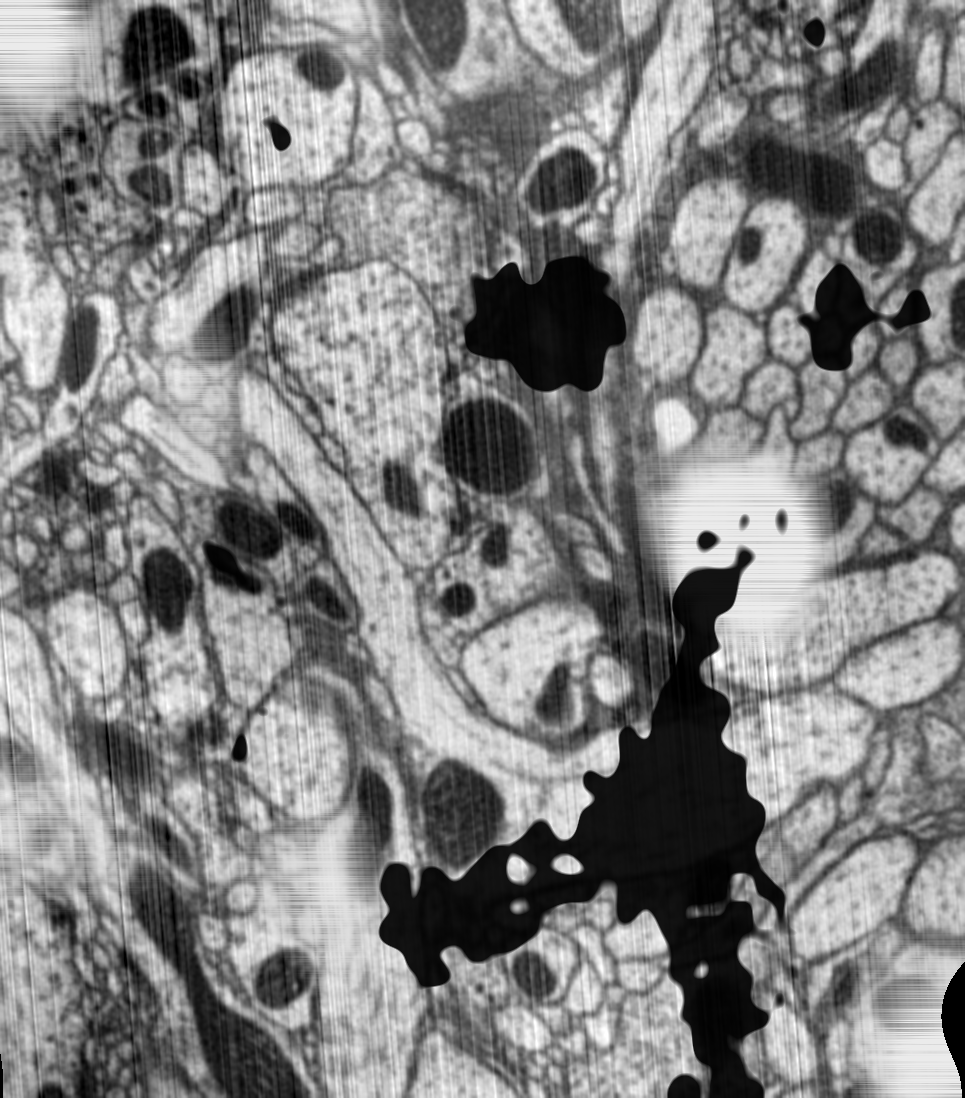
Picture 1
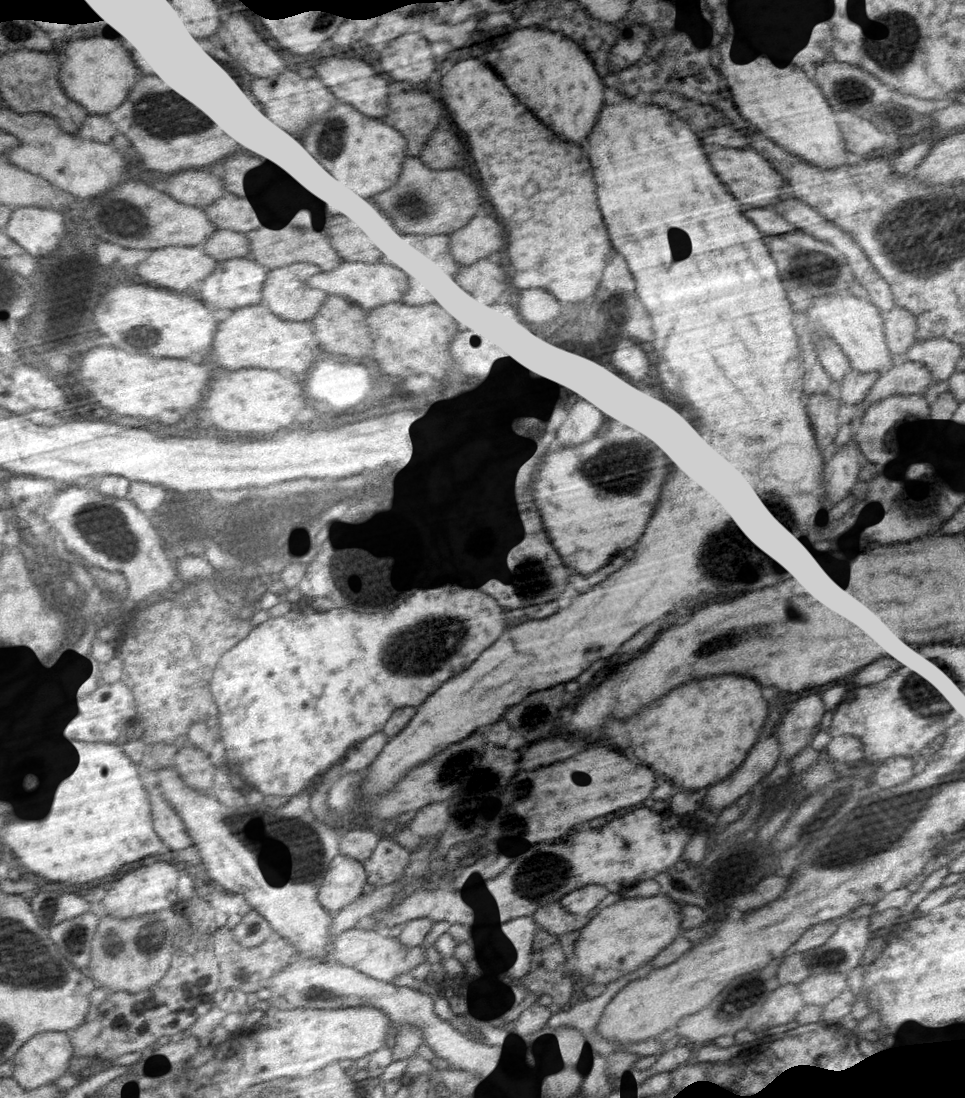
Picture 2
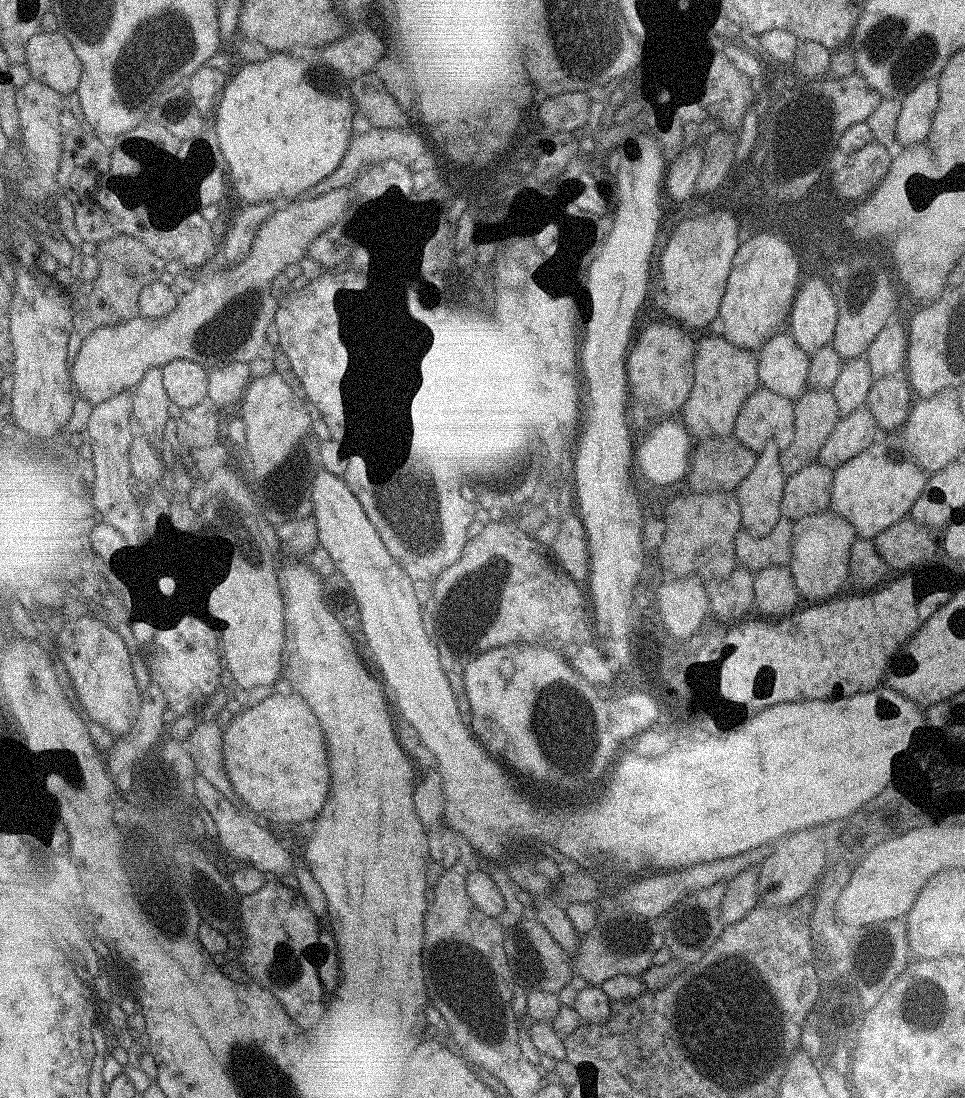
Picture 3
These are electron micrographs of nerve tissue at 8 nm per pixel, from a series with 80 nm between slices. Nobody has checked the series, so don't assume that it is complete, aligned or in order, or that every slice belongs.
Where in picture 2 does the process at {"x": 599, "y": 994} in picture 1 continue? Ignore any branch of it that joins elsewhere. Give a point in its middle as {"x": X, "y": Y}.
{"x": 911, "y": 377}

